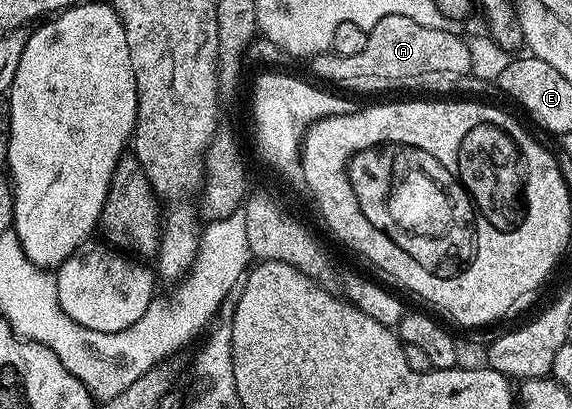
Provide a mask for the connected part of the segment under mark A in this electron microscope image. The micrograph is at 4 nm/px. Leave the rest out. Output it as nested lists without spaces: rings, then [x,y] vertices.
[[[383,16],[383,20],[379,20],[379,24],[375,24],[369,31],[366,46],[356,56],[339,56],[332,52],[314,54],[311,59],[312,77],[325,84],[338,82],[342,91],[353,92],[349,90],[408,87],[415,76],[428,75],[430,72],[468,75],[471,70],[471,55],[466,39],[461,37],[460,33],[452,34],[439,28],[427,28],[407,16]]]

